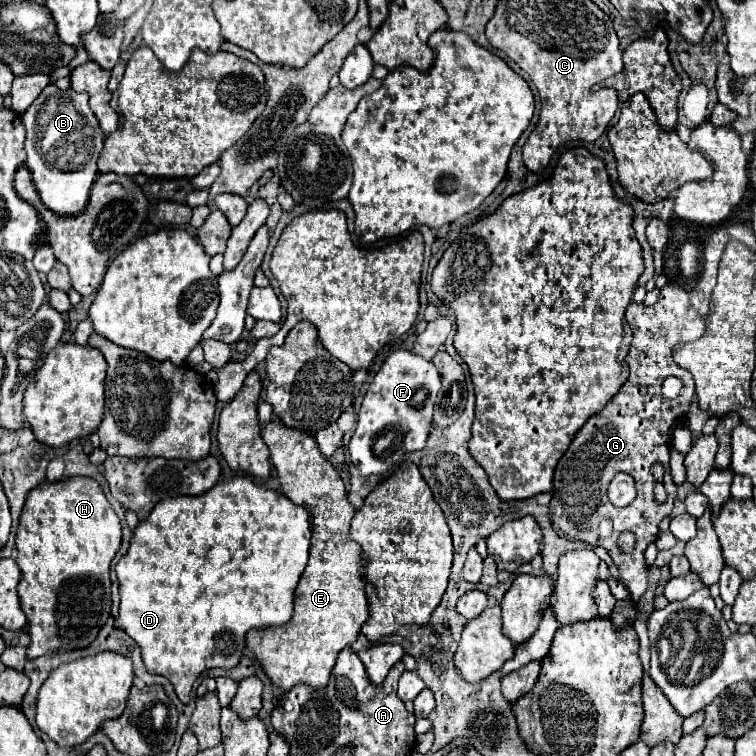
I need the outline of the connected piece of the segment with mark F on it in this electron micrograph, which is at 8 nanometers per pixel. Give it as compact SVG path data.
M404 349L390 353L364 395L358 427L348 445L352 463L364 477L388 475L394 467L398 467L404 453L424 447L432 429L432 413L438 389L440 373L432 361L426 361L424 357Z

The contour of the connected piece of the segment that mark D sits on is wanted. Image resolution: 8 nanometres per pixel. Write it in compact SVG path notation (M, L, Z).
M232 477L232 479L216 483L216 487L212 487L212 491L198 495L198 497L164 499L164 503L158 503L152 509L148 519L140 521L140 525L136 527L136 531L132 535L128 553L116 565L116 575L118 575L118 583L120 583L120 615L116 617L114 625L118 629L126 631L138 643L138 647L142 651L142 659L150 673L164 675L166 679L170 679L170 683L174 685L174 691L182 703L188 703L188 695L192 691L194 679L198 679L198 675L202 675L206 669L214 669L214 667L232 669L240 663L242 651L246 647L246 639L244 639L246 631L250 631L254 627L258 627L258 629L280 627L290 621L292 611L294 611L294 591L296 591L300 575L308 563L308 547L310 547L310 521L308 519L310 519L308 511L302 505L288 501L284 495L280 495L272 489L266 489L264 485L260 485L248 477Z

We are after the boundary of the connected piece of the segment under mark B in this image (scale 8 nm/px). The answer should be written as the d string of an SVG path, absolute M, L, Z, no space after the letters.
M48 85L22 113L22 121L26 125L26 167L32 171L44 205L58 215L78 215L88 203L90 187L98 175L96 161L106 139L88 105L88 93L62 91L56 85Z

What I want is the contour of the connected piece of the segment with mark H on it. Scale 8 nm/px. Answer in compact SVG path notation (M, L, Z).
M70 477L64 481L44 481L36 491L28 493L20 525L16 531L16 563L22 571L18 583L18 597L22 611L28 619L30 645L26 649L28 659L36 659L48 653L64 653L88 647L100 627L110 617L110 563L120 549L122 529L120 521L108 503L102 487L94 479Z

